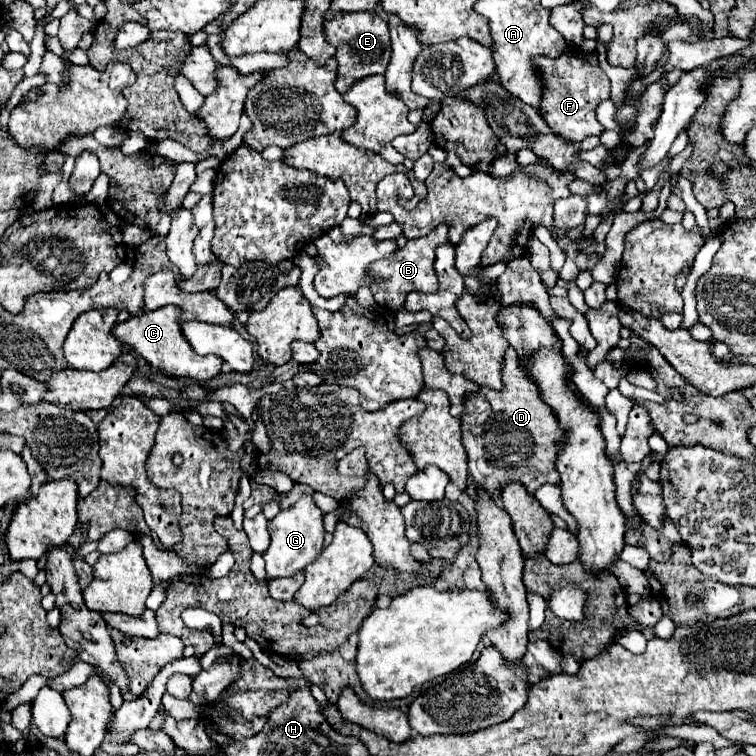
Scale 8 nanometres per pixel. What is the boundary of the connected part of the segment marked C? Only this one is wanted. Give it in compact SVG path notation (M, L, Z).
M165 305L157 311L141 313L131 317L125 323L117 323L117 327L113 327L113 335L121 343L133 347L135 355L145 359L147 365L151 365L153 369L159 369L161 373L169 377L185 377L185 379L193 379L201 383L213 379L221 371L221 359L213 355L207 355L207 357L197 355L193 347L189 347L189 343L185 341L183 333L179 331L177 317L179 317L179 309L175 305Z

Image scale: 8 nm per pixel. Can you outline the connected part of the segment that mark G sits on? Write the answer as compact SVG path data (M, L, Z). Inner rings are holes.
M301 495L297 503L293 503L287 509L281 509L277 517L269 521L269 535L271 545L267 553L263 555L267 563L267 577L291 577L297 571L303 571L309 563L317 559L317 555L323 549L323 511L315 505L311 495Z

